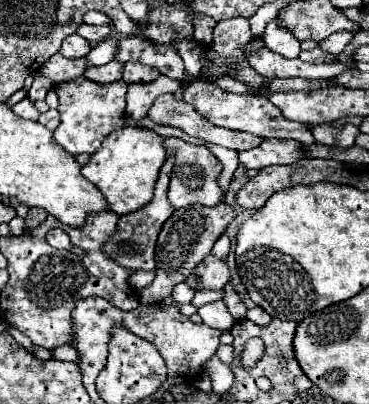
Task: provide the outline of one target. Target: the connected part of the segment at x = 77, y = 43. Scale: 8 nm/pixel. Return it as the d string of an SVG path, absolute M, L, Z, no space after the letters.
M72 34L72 36L68 36L68 38L62 40L60 54L66 56L66 58L84 58L88 52L90 52L88 40L82 38L82 36L78 36L78 34Z

